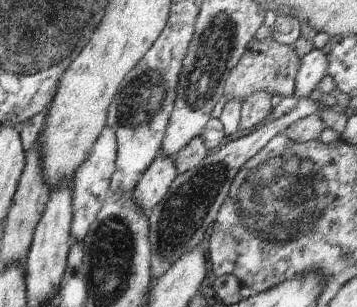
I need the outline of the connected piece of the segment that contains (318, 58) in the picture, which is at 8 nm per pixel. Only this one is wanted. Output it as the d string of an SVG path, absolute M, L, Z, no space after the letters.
M318 49L311 50L300 58L296 75L294 95L298 99L309 98L318 89L319 82L328 73L328 61L325 54Z

